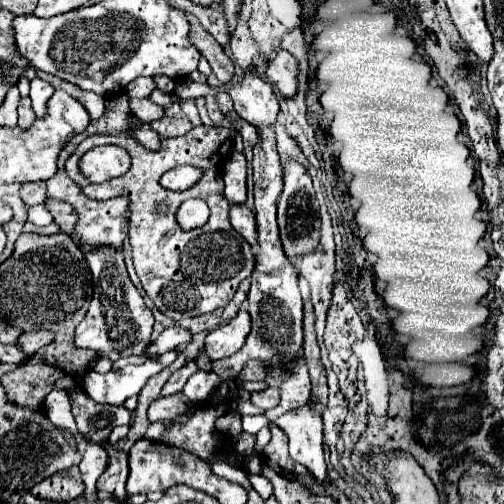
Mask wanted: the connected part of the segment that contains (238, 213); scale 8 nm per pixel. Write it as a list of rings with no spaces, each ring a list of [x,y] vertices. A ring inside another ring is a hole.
[[[231,206],[229,218],[231,218],[231,226],[251,244],[253,250],[257,250],[257,222],[255,222],[255,214],[247,206]]]

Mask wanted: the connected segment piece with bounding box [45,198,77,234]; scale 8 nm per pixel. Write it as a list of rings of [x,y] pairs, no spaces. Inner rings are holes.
[[[47,198],[47,200],[45,200],[45,208],[53,214],[53,220],[61,226],[63,232],[73,234],[73,226],[75,226],[75,222],[77,222],[77,214],[75,214],[75,210],[73,210],[67,202]]]

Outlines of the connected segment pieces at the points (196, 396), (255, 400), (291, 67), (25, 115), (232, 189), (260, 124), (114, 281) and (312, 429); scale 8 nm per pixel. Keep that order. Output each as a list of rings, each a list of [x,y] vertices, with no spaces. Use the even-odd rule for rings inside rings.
[[[197,370],[197,372],[187,380],[187,384],[185,384],[185,388],[183,388],[183,394],[185,394],[191,402],[201,404],[203,400],[209,398],[207,394],[211,394],[211,392],[215,390],[215,386],[219,386],[221,382],[223,382],[223,380],[221,380],[215,372],[211,372],[211,370]]]
[[[265,388],[261,392],[251,392],[251,404],[257,408],[275,408],[281,400],[281,392],[277,388]]]
[[[275,48],[275,58],[267,62],[265,76],[283,96],[293,96],[297,90],[297,60],[287,50]]]
[[[21,98],[21,102],[19,102],[19,122],[17,122],[17,126],[21,128],[21,130],[29,130],[31,126],[33,126],[33,122],[35,122],[35,112],[31,110],[31,102],[29,102],[29,98]]]
[[[233,150],[223,168],[225,190],[223,196],[229,204],[245,204],[247,200],[247,161],[243,153]]]
[[[245,74],[239,86],[225,84],[223,90],[229,92],[237,114],[249,124],[253,124],[255,128],[263,130],[263,128],[277,124],[279,100],[269,82],[257,76]]]
[[[97,250],[93,254],[87,254],[87,262],[93,274],[95,290],[91,306],[75,330],[75,344],[79,348],[93,348],[111,360],[129,354],[141,354],[151,342],[149,338],[153,328],[153,314],[145,306],[139,290],[129,280],[123,262],[123,250]]]
[[[305,404],[279,417],[277,424],[289,436],[291,460],[305,466],[313,478],[323,484],[327,478],[327,464],[323,458],[323,418]]]

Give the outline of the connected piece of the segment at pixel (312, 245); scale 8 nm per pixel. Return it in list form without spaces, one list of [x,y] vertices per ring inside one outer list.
[[[287,162],[285,164],[285,188],[279,196],[279,206],[277,206],[277,222],[279,222],[279,234],[281,234],[281,244],[283,252],[289,260],[301,258],[305,254],[313,254],[319,250],[319,238],[321,238],[321,218],[319,218],[319,204],[315,198],[315,190],[311,184],[309,172],[297,164],[297,162]]]

